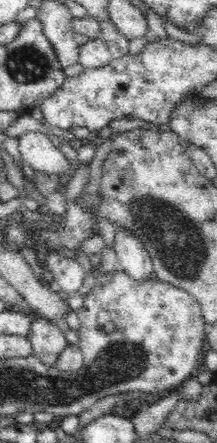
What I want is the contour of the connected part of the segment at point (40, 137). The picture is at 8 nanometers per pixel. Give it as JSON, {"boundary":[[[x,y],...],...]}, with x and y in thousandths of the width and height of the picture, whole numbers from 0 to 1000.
{"boundary":[[[120,298],[83,307],[101,366],[166,391],[180,386],[230,400],[286,400],[323,386],[332,363],[221,309],[198,298]]]}

